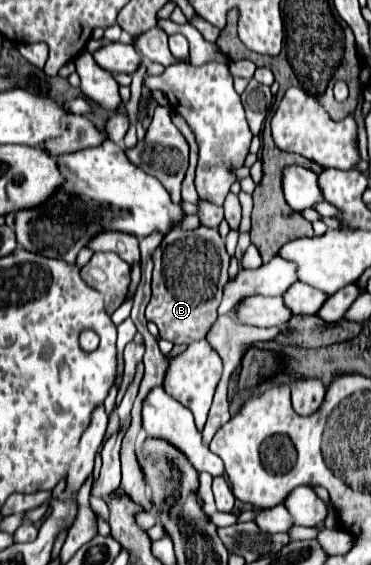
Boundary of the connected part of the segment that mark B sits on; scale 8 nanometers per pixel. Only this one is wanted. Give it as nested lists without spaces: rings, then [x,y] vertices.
[[[198,227],[196,231],[172,229],[160,247],[154,251],[152,299],[145,310],[148,321],[156,323],[160,337],[174,345],[190,345],[206,337],[216,321],[216,309],[222,299],[224,283],[228,281],[230,257],[218,229]]]

